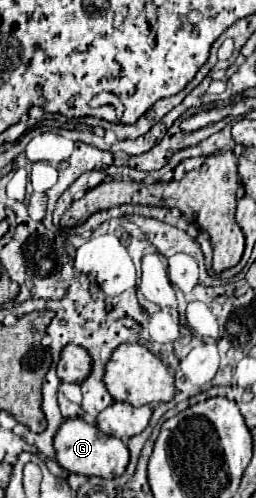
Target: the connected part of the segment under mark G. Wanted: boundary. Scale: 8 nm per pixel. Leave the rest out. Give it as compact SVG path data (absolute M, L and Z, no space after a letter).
M75 416L67 418L59 432L55 434L55 452L57 452L57 462L75 474L85 474L85 476L101 476L101 478L115 478L121 476L129 464L129 448L125 442L121 442L115 436L105 436L99 432L95 424L89 424L85 418Z

